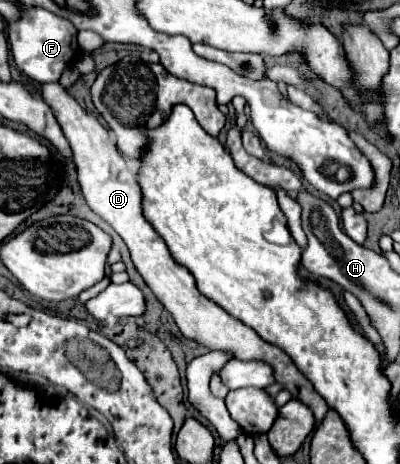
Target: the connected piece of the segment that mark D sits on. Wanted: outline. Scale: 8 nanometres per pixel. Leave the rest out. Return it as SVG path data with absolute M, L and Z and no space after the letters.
M58 82L54 84L40 84L40 96L50 104L72 152L74 152L74 164L78 168L78 182L82 188L82 194L86 198L86 204L102 218L106 220L126 242L132 262L140 276L144 278L146 286L154 292L154 296L160 300L160 304L172 314L176 326L180 332L196 340L198 344L206 346L208 350L220 350L230 354L232 358L238 360L262 360L274 368L274 380L284 386L292 394L292 398L304 402L316 418L316 426L324 420L328 412L326 400L312 388L310 380L302 376L302 372L294 366L290 356L282 352L280 348L264 342L252 328L246 328L242 322L226 314L218 304L214 304L210 298L202 296L196 288L196 280L192 272L186 270L186 266L178 264L174 256L170 254L166 242L154 226L144 218L142 212L142 188L138 184L138 176L132 174L128 168L126 158L118 152L114 140L110 138L108 130L94 118L90 116Z

